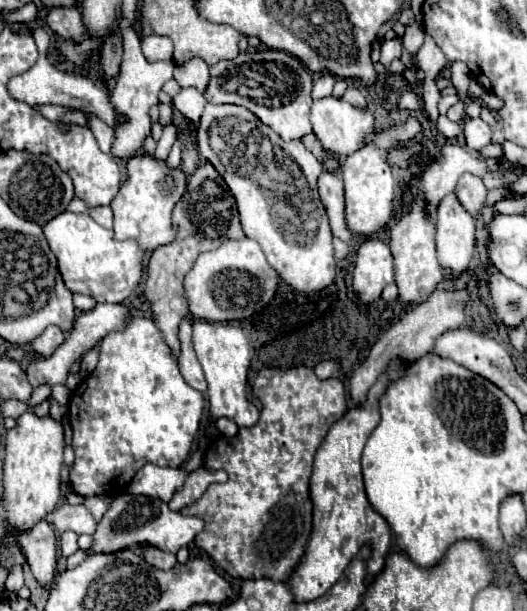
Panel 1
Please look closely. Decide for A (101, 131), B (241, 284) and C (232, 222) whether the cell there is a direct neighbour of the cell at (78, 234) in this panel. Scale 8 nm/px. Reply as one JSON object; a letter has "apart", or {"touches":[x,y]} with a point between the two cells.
{"A":"apart","B":"apart","C":{"touches":[143,270]}}

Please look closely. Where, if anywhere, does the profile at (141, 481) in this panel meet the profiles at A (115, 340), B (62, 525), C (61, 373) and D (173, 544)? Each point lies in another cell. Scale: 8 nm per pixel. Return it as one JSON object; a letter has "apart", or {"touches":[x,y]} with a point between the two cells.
{"A":{"touches":[151,463]},"B":"apart","C":"apart","D":{"touches":[148,496]}}

